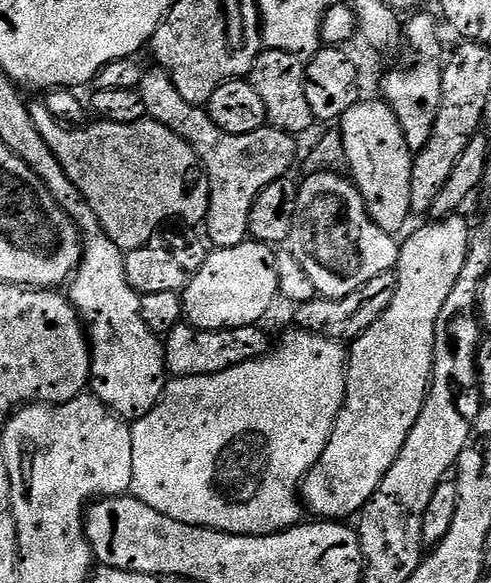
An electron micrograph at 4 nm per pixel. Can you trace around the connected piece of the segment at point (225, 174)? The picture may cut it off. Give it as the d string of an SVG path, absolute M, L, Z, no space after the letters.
M160 68L146 69L143 93L147 100L149 118L182 138L205 167L205 174L209 177L208 241L219 250L246 241L249 238L251 204L255 204L259 192L263 192L267 184L290 173L289 169L297 158L298 139L272 128L262 128L246 134L223 132L223 128L211 120L208 109L183 100L171 76L167 76L167 72Z

